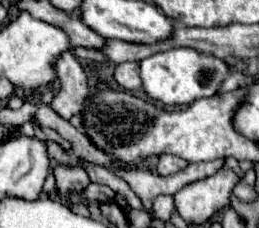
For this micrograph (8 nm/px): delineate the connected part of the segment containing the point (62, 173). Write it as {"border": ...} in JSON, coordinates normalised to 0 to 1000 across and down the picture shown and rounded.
{"border":[[[239,724],[208,732],[208,776],[216,776],[224,838],[239,838],[239,846],[255,846],[255,838],[309,846],[347,803],[324,741],[263,741],[263,732],[239,732]]]}

